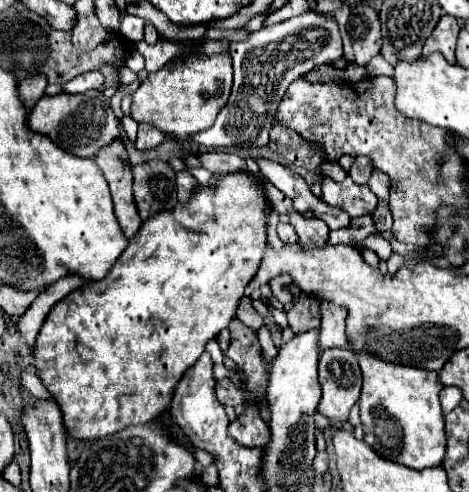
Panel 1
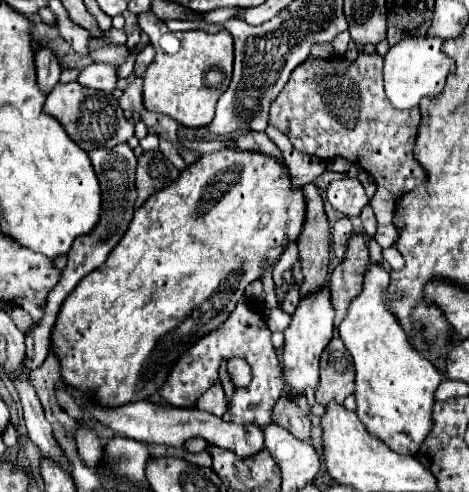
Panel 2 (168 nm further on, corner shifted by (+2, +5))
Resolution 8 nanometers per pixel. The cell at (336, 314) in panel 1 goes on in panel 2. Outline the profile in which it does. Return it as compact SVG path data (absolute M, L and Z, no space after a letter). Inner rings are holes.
M354 233L348 241L344 261L340 261L340 265L334 269L332 279L328 283L330 293L332 293L332 305L336 309L336 319L334 319L336 327L346 317L350 301L362 291L364 269L368 269L370 263L372 261L370 261L370 253L368 253L364 235Z

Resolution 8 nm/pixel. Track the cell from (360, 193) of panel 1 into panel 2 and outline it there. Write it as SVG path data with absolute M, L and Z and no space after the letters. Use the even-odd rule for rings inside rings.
M348 177L332 181L326 197L334 209L338 209L340 213L344 213L348 217L360 215L362 207L368 205L362 183L358 179L348 179Z

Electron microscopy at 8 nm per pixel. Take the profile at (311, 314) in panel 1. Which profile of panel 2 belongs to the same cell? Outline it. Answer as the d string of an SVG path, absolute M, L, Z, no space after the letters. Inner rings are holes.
M316 183L304 185L306 195L306 223L298 239L298 257L304 273L300 295L308 295L326 285L326 271L330 259L332 229L324 211L324 199L318 193Z

